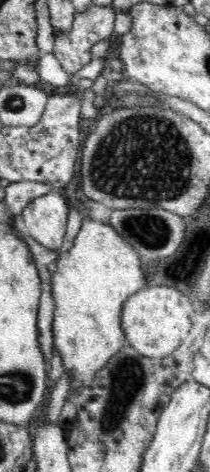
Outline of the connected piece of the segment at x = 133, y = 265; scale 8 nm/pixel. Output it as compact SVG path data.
M86 218L72 247L56 259L56 273L50 279L56 301L54 345L72 375L72 387L82 387L86 379L92 379L99 368L126 346L125 334L120 329L121 309L126 299L144 289L147 283L140 253L106 222Z

